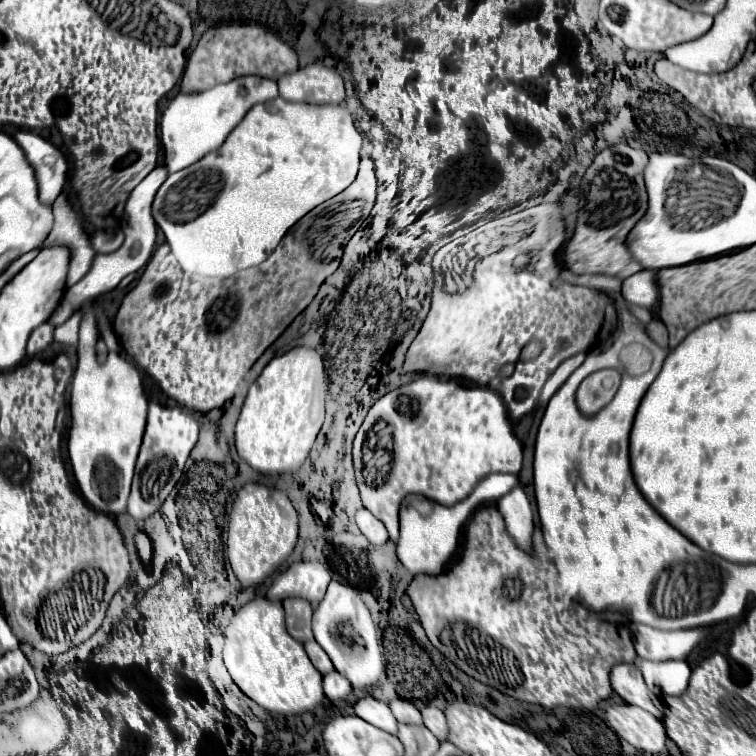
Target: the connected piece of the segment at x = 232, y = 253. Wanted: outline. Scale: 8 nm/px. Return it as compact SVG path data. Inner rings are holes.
M282 97L256 103L218 151L166 177L156 191L152 217L184 271L220 279L232 277L242 269L266 261L296 221L320 203L342 193L356 179L360 147L362 135L356 131L352 113L344 105L292 103Z

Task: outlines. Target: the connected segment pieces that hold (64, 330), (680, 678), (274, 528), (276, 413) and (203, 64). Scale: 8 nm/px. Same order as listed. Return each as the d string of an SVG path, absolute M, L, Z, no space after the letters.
M76 311L64 325L54 329L54 341L62 345L70 345L76 349L78 345L78 323L80 323L80 311Z
M642 661L640 671L644 675L648 689L658 697L662 695L680 697L686 691L690 679L690 667L686 661L664 661L664 663Z
M246 483L238 491L228 523L228 559L242 587L260 585L274 573L292 553L296 539L298 513L286 493L258 483Z
M294 347L274 357L250 385L238 425L238 455L260 473L296 471L308 457L324 423L326 369L322 355L312 347Z
M256 23L224 25L224 27L208 29L200 37L196 49L188 57L188 63L180 81L180 89L186 93L198 93L242 75L260 75L276 81L284 73L290 73L296 69L298 69L296 51L290 45L282 43L274 33L270 33L262 25L256 25Z

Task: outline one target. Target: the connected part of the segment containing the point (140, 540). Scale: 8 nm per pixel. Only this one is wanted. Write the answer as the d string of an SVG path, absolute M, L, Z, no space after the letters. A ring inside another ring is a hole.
M136 533L136 549L138 549L140 559L144 563L148 563L152 557L152 545L150 545L150 539L146 537L146 533Z

